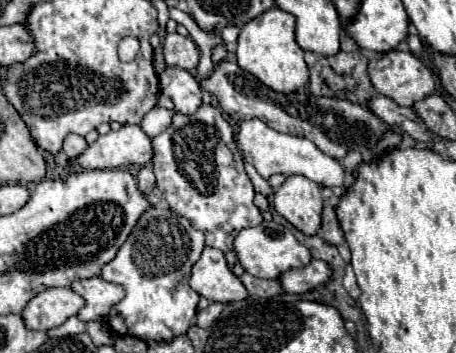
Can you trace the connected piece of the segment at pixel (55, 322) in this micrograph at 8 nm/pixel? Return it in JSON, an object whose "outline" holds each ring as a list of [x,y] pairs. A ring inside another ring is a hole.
{"outline":[[[71,287],[47,289],[27,303],[23,309],[23,319],[27,329],[49,331],[63,325],[69,317],[77,315],[83,305],[83,297],[79,297]]]}

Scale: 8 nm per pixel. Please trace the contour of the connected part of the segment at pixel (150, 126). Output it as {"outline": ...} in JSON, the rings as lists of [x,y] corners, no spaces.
{"outline":[[[153,107],[145,115],[141,127],[149,137],[157,137],[159,133],[163,133],[163,129],[167,129],[167,125],[171,125],[173,115],[175,115],[175,111],[169,111],[169,109],[163,109],[163,107]]]}

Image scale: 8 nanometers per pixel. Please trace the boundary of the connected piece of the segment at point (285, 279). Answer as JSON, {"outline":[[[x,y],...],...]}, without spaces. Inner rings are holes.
{"outline":[[[311,259],[311,263],[307,267],[287,271],[281,277],[281,285],[287,293],[305,293],[319,285],[327,285],[331,281],[331,275],[333,275],[333,271],[325,261]]]}

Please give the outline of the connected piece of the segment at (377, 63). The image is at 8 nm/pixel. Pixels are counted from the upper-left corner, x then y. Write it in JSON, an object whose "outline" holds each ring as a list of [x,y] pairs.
{"outline":[[[395,49],[395,51],[385,53],[383,59],[373,59],[369,63],[369,75],[371,75],[371,83],[379,95],[389,97],[397,105],[403,105],[403,107],[413,107],[413,103],[435,93],[433,73],[413,53],[407,53],[407,51]]]}

